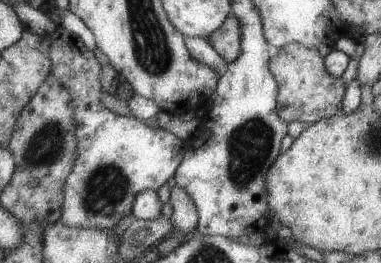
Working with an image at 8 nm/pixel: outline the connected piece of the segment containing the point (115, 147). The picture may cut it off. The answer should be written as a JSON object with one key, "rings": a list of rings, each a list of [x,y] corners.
{"rings":[[[54,37],[54,40],[50,42],[48,46],[50,54],[50,72],[47,77],[53,77],[58,79],[63,87],[70,91],[73,95],[73,106],[75,107],[75,122],[79,122],[79,158],[75,157],[75,170],[71,169],[71,174],[67,175],[62,188],[62,198],[63,198],[63,218],[59,217],[58,220],[61,221],[65,226],[68,227],[81,227],[81,228],[92,228],[92,229],[111,229],[115,228],[117,222],[124,215],[128,215],[133,206],[134,198],[143,189],[151,189],[156,191],[159,186],[165,184],[165,182],[175,174],[179,164],[182,162],[182,158],[186,154],[187,142],[178,139],[175,135],[172,135],[169,131],[160,129],[152,129],[145,126],[139,119],[135,117],[125,117],[111,113],[101,102],[99,101],[99,96],[101,96],[101,85],[99,85],[99,74],[101,74],[101,64],[95,58],[92,50],[85,49],[82,45],[76,46],[74,44],[65,44],[65,46],[60,46],[57,43],[58,38]]]}

